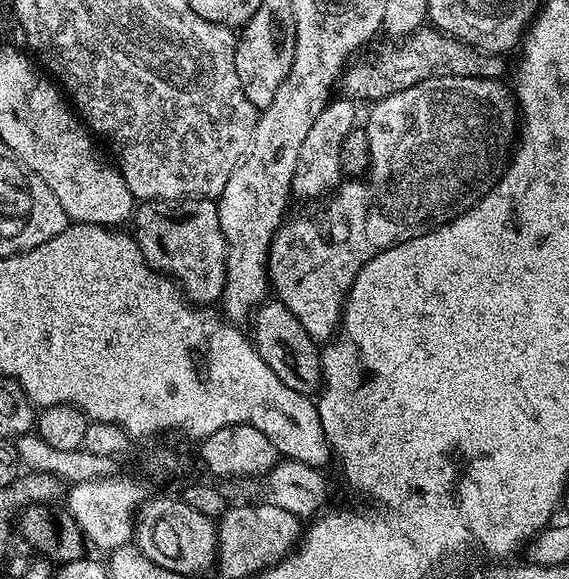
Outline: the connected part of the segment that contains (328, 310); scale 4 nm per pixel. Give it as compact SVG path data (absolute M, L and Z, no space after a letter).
M429 79L423 80L423 83L425 86L415 84L372 103L373 111L365 126L365 138L369 141L369 175L362 182L342 181L336 193L328 199L330 202L317 222L285 220L273 235L269 249L272 293L276 301L282 302L297 317L299 324L303 324L305 331L318 344L328 343L336 335L341 311L345 308L345 296L353 287L358 272L373 257L439 226L446 226L481 201L505 175L501 158L508 162L511 157L515 138L509 136L509 126L516 130L519 126L517 99L509 102L509 110L501 110L501 106L489 106L489 94L465 90L461 82Z

